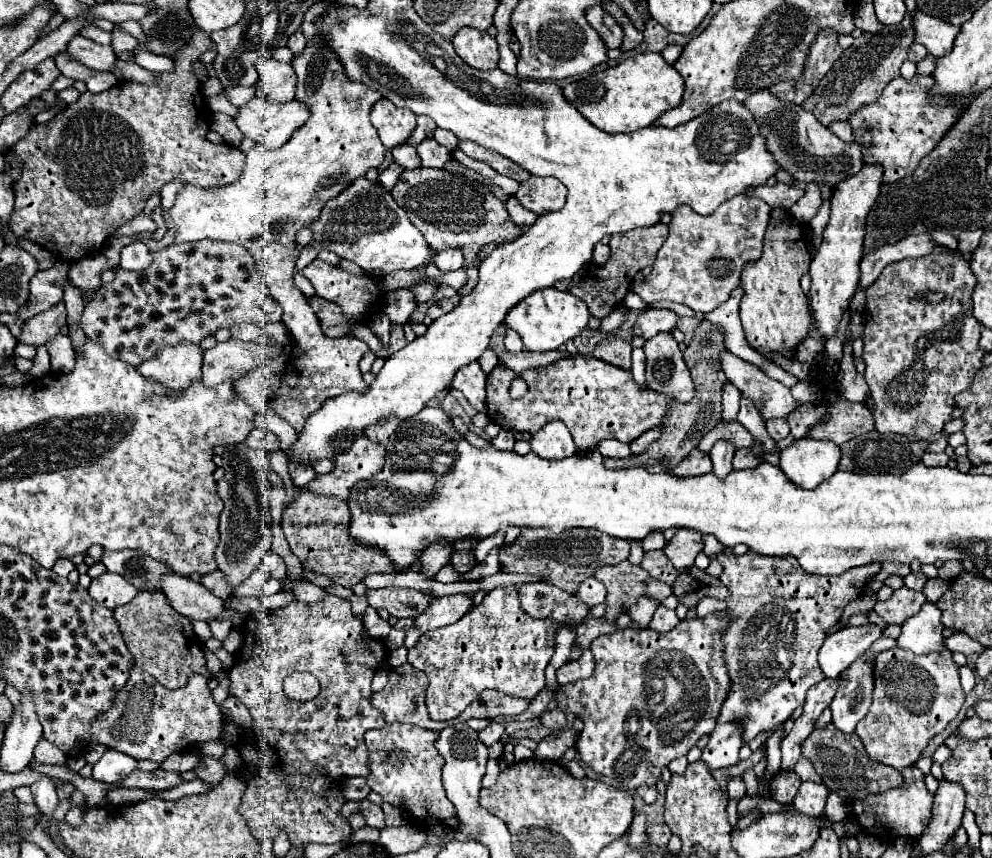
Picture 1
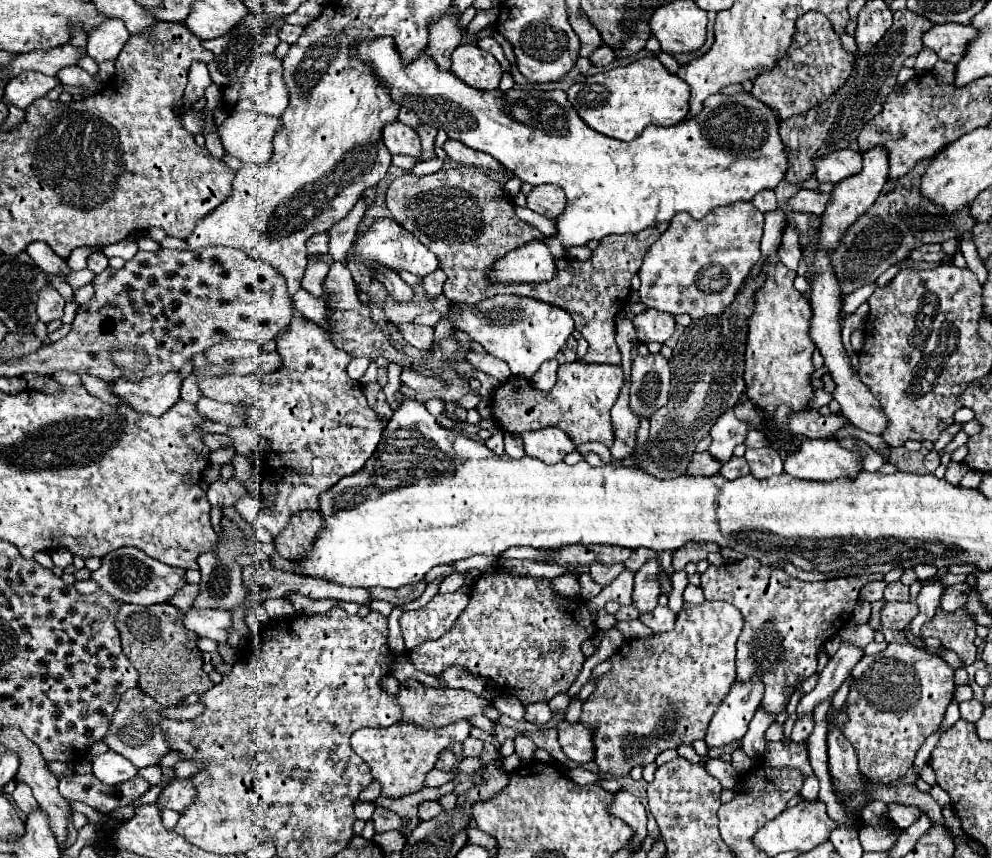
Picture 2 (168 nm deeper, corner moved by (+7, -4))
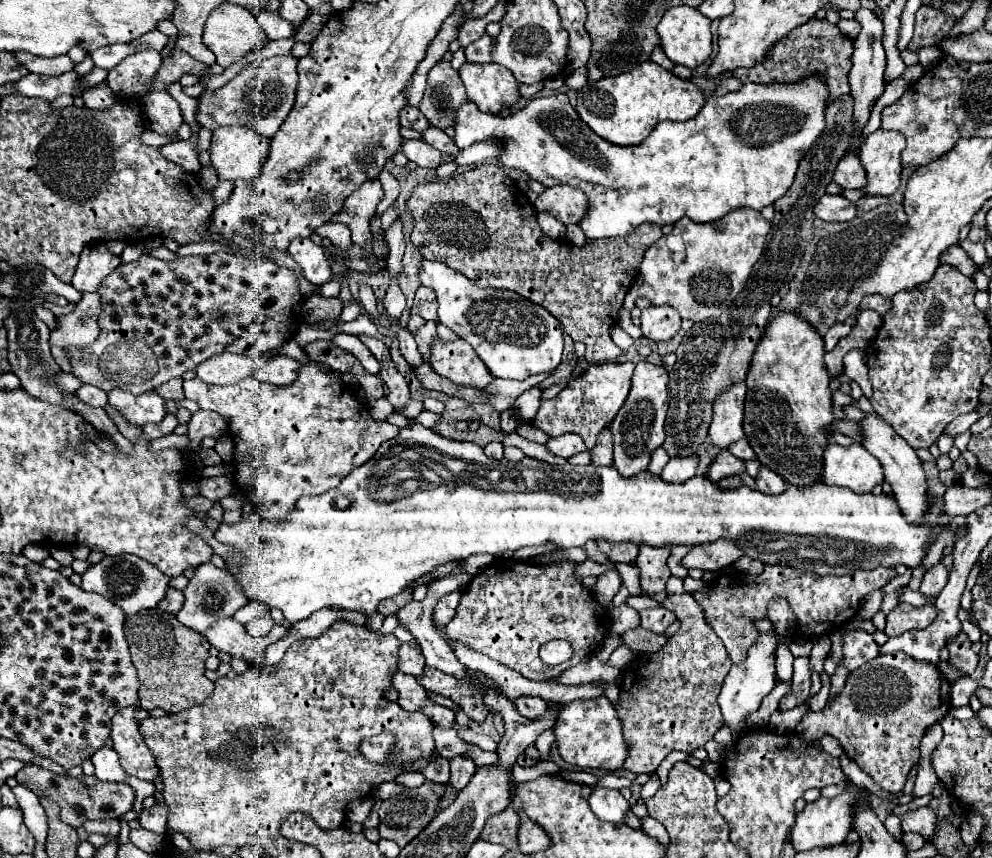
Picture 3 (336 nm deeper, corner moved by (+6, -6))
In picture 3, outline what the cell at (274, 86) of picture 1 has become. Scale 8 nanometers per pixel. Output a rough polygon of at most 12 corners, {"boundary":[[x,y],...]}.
{"boundary":[[297,57],[253,61],[205,93],[199,125],[273,137],[295,103]]}

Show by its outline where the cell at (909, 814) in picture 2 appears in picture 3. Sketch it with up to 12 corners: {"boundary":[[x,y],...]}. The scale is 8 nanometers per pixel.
{"boundary":[[929,807],[909,811],[903,831],[933,837],[937,815]]}

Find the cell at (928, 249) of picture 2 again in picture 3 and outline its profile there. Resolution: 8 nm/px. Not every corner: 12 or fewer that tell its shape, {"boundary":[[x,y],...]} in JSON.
{"boundary":[[959,245],[945,249],[939,263],[973,275],[975,263]]}

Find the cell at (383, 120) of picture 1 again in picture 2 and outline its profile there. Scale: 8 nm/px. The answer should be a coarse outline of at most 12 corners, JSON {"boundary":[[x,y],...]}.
{"boundary":[[400,121],[382,139],[392,155],[420,157],[418,133]]}

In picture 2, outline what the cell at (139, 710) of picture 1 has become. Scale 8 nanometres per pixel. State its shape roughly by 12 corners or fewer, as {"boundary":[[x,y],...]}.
{"boundary":[[126,691],[104,737],[142,769],[170,751],[160,705]]}

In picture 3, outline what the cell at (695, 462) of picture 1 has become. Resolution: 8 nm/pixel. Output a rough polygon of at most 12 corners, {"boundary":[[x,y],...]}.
{"boundary":[[727,449],[713,459],[707,477],[713,483],[745,471]]}

